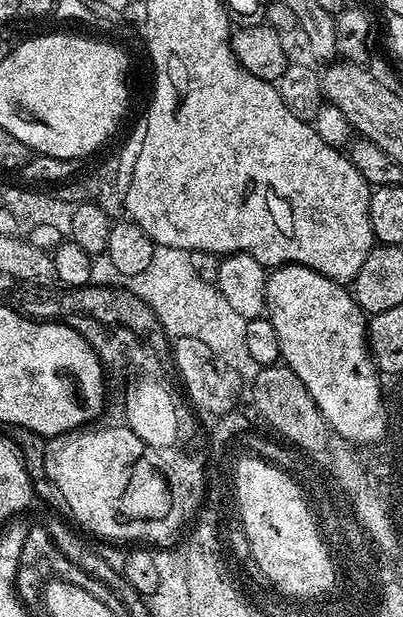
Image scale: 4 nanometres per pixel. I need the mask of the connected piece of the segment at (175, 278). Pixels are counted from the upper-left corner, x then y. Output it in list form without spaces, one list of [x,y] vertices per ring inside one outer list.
[[[157,245],[152,254],[152,262],[140,274],[130,276],[130,286],[136,294],[156,314],[160,326],[166,335],[175,338],[196,338],[204,342],[212,354],[228,362],[229,365],[250,363],[251,358],[244,346],[244,333],[248,326],[246,320],[220,294],[217,283],[200,278],[196,270],[192,270],[190,253],[172,246]]]

